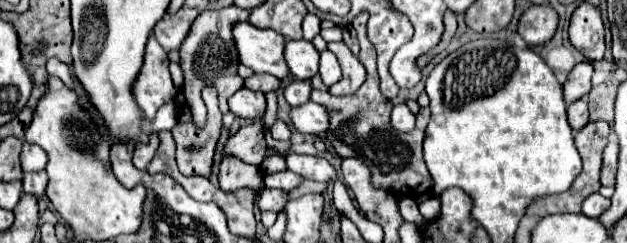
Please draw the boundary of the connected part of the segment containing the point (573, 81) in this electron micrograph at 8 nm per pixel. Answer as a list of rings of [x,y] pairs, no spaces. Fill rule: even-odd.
[[[580,62],[572,68],[568,74],[568,80],[564,82],[564,100],[566,104],[572,104],[580,100],[584,94],[590,92],[590,78],[592,78],[592,64],[590,62]]]

